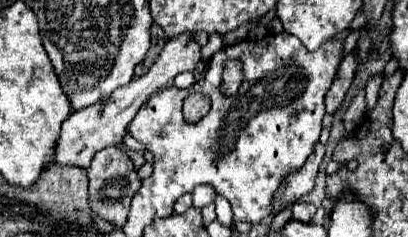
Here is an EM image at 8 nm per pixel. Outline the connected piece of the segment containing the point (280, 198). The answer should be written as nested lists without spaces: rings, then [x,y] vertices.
[[[316,144],[316,150],[304,162],[302,170],[292,170],[282,180],[282,186],[278,188],[278,194],[274,194],[274,206],[272,206],[272,214],[270,216],[276,216],[286,206],[294,204],[300,196],[308,194],[314,188],[314,180],[316,180],[316,174],[318,174],[322,158],[324,158],[324,144]]]

